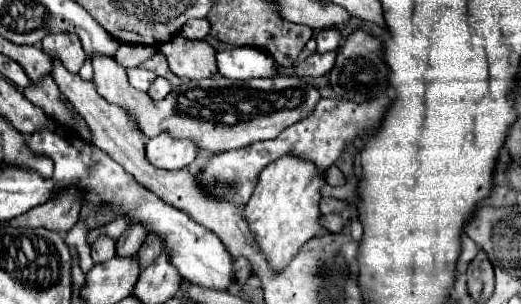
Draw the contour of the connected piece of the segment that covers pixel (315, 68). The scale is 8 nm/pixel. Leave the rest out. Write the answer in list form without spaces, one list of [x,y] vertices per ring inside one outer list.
[[[337,50],[325,52],[325,54],[315,52],[305,62],[299,62],[295,68],[279,66],[279,72],[281,74],[297,74],[297,76],[325,76],[333,68],[335,56],[337,56]]]

